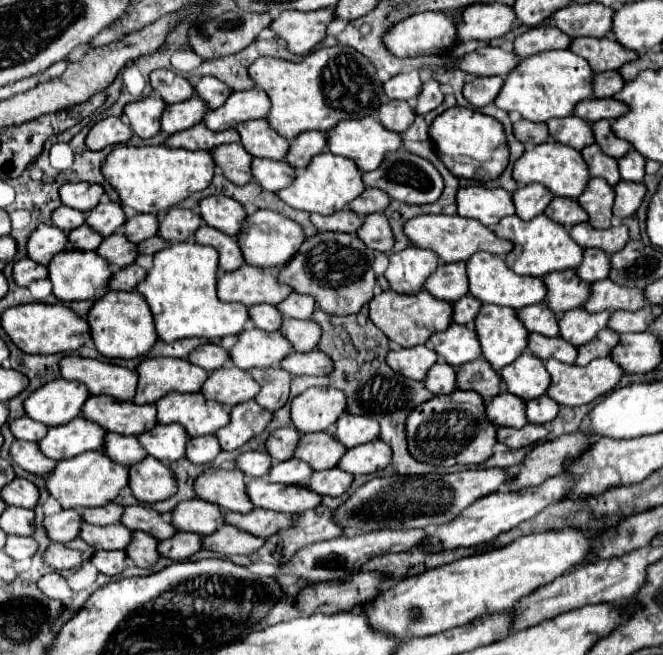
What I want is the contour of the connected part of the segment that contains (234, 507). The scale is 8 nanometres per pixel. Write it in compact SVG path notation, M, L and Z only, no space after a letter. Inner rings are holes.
M215 467L205 469L195 481L195 493L199 499L215 503L227 511L247 513L253 509L251 501L247 501L245 475L239 473L239 469L235 471Z

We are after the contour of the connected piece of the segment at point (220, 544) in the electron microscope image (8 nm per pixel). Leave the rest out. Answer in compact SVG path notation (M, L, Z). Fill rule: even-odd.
M223 525L219 531L203 539L203 547L221 555L251 555L255 553L265 539L259 539L251 533L241 533L235 525Z

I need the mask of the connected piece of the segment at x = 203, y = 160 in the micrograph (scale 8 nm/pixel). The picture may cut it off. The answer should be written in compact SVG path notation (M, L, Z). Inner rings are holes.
M167 145L115 147L103 161L103 175L119 191L121 203L139 213L161 213L195 191L203 191L215 173L215 163L209 151L185 151Z

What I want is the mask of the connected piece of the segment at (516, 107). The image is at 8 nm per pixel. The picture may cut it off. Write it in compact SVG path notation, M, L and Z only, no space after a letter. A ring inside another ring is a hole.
M543 51L523 59L505 79L501 93L495 99L495 105L503 111L519 111L523 119L529 121L547 121L551 117L569 117L575 105L583 99L593 97L593 77L583 57L567 51Z

